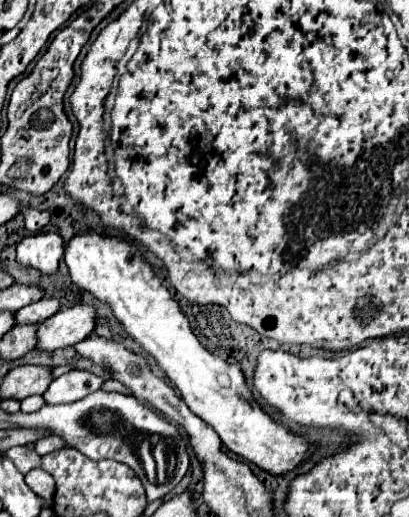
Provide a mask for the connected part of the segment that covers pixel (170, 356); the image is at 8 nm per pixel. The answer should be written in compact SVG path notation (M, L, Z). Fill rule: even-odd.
M82 233L74 235L66 245L64 261L70 269L72 283L112 309L124 331L156 359L190 411L206 421L230 451L272 475L288 473L306 459L308 441L270 421L254 401L238 365L210 355L200 345L186 315L134 245L98 233Z

